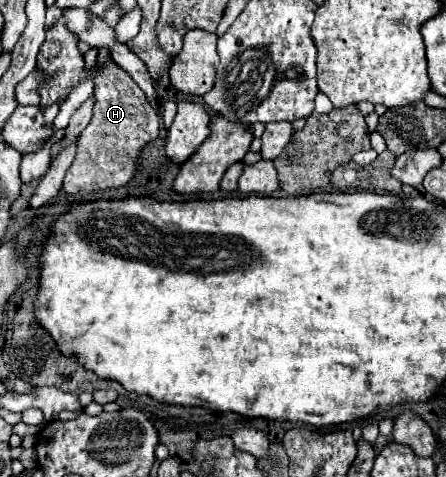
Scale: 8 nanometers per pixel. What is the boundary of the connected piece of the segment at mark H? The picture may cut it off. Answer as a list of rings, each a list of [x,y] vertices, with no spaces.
[[[112,60],[96,74],[94,90],[94,116],[88,128],[80,134],[76,162],[68,168],[62,184],[62,192],[70,196],[84,196],[90,192],[122,188],[138,172],[138,154],[144,144],[158,138],[158,112],[144,98],[144,92],[132,82],[132,78]]]

